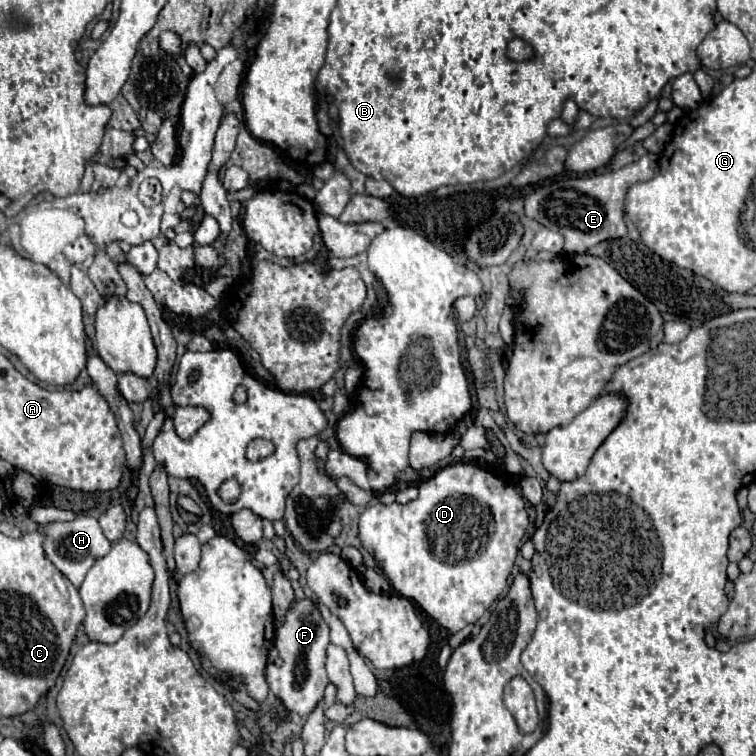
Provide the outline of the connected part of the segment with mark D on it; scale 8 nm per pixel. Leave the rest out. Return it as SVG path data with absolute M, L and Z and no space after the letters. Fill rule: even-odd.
M470 462L444 466L432 478L420 482L420 494L416 500L406 504L378 502L368 506L360 516L358 526L362 546L376 558L398 594L420 604L440 626L454 634L464 626L474 624L508 586L520 540L530 526L524 496L516 489L503 478L496 478L488 470Z

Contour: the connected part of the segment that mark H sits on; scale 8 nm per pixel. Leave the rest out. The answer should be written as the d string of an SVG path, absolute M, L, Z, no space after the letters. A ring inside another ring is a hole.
M78 516L76 520L70 522L52 522L46 526L44 534L46 534L44 542L46 556L76 588L80 588L86 572L96 564L96 560L104 558L110 552L110 542L104 536L98 520L92 516Z

